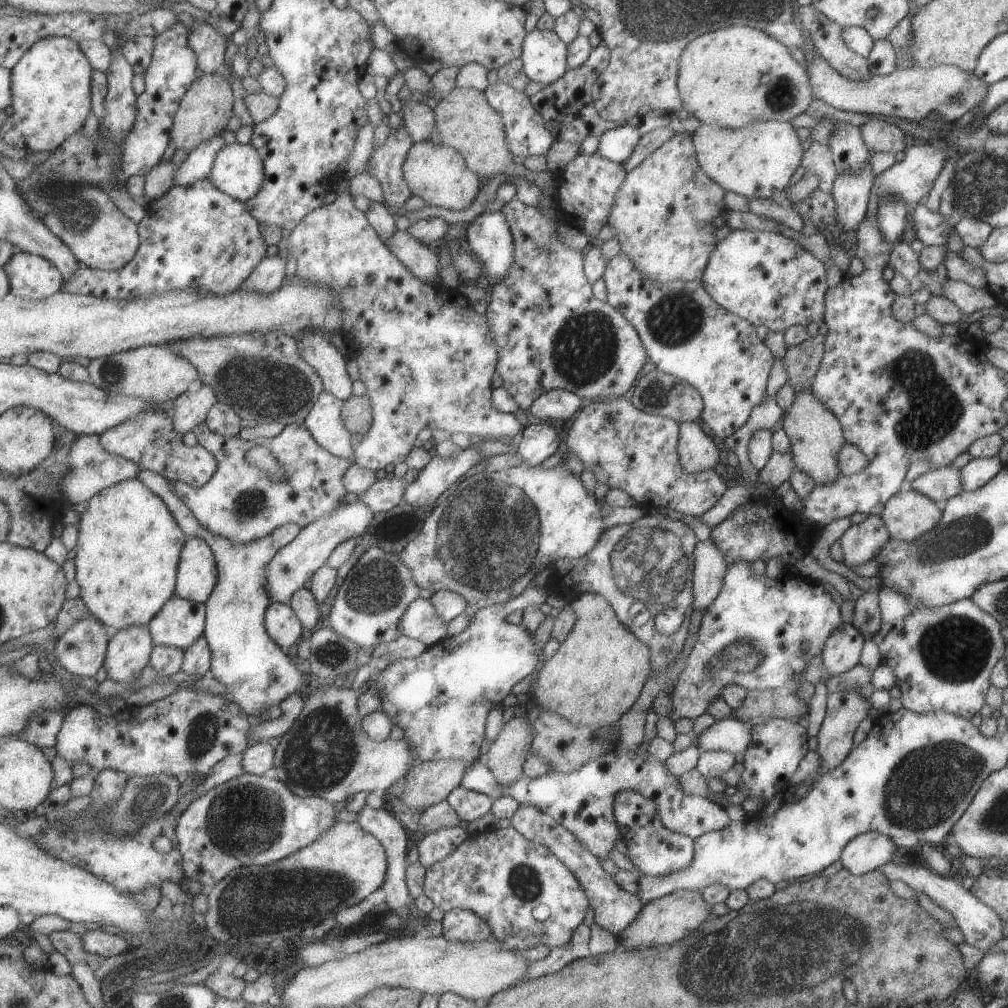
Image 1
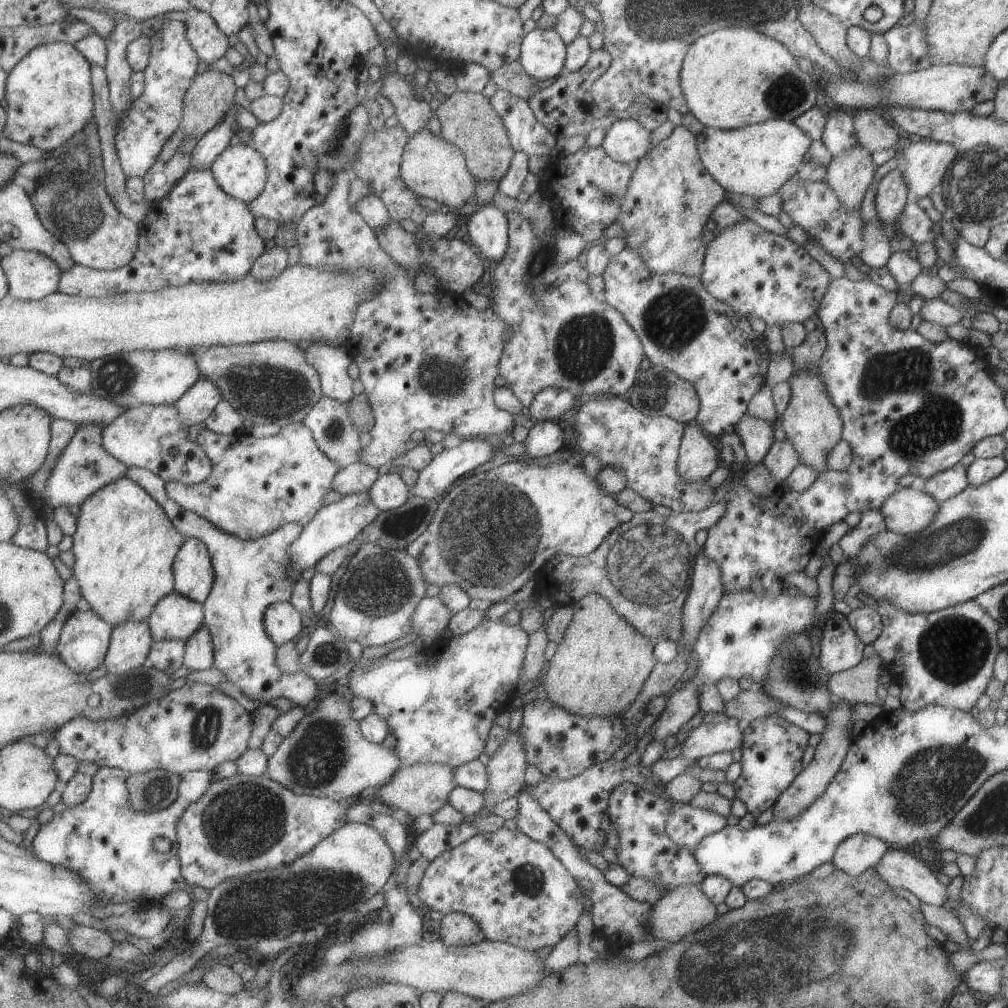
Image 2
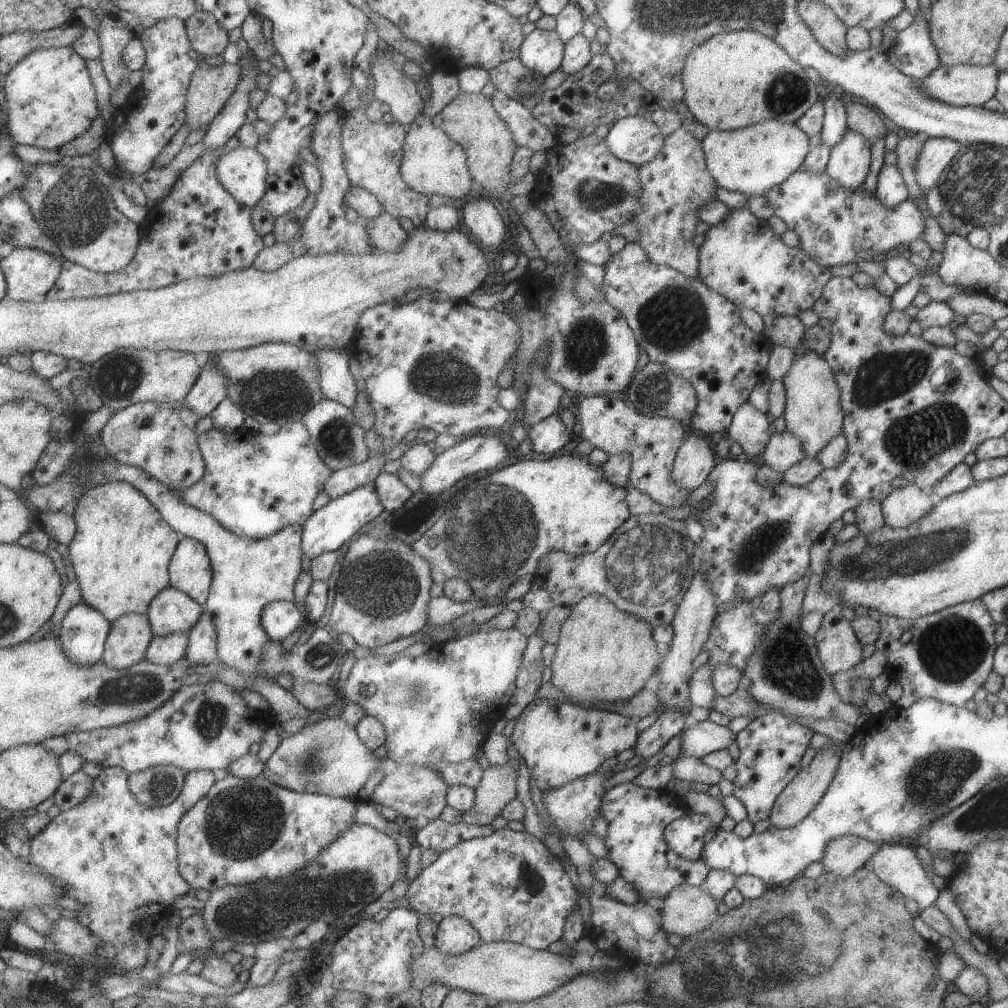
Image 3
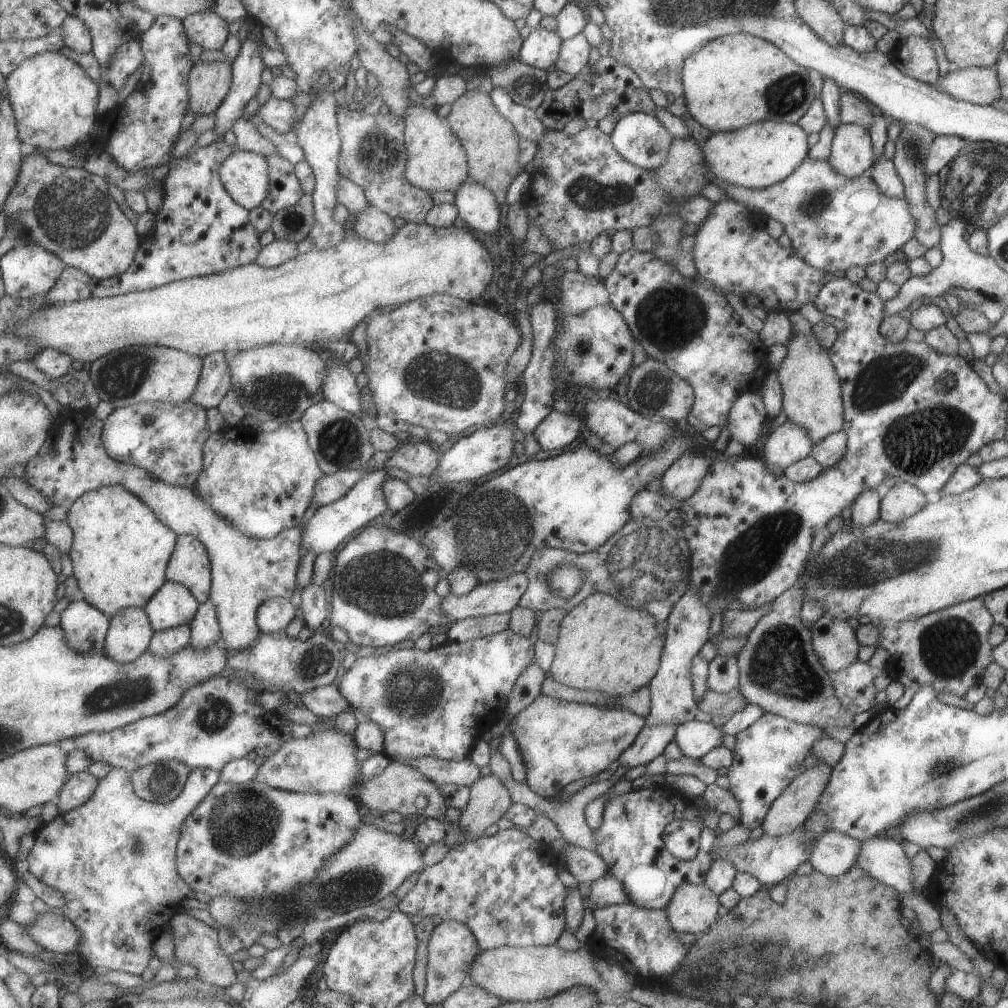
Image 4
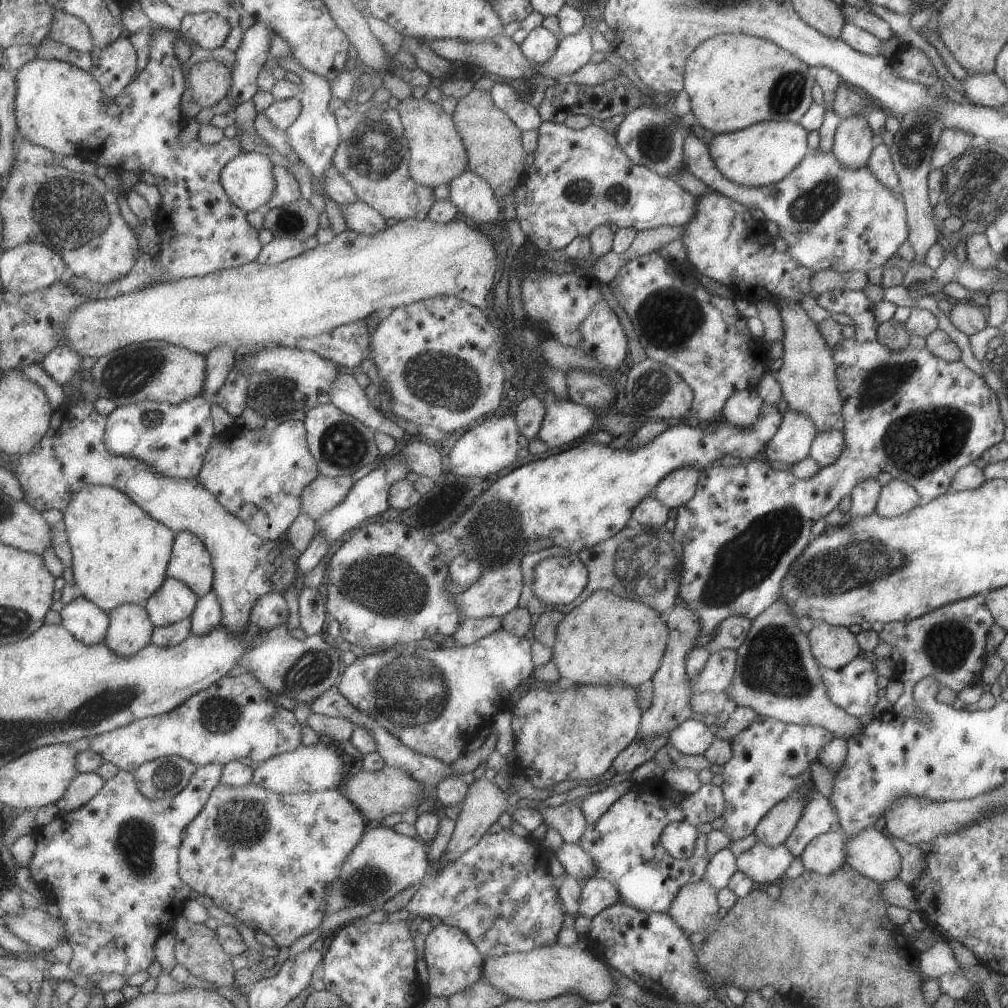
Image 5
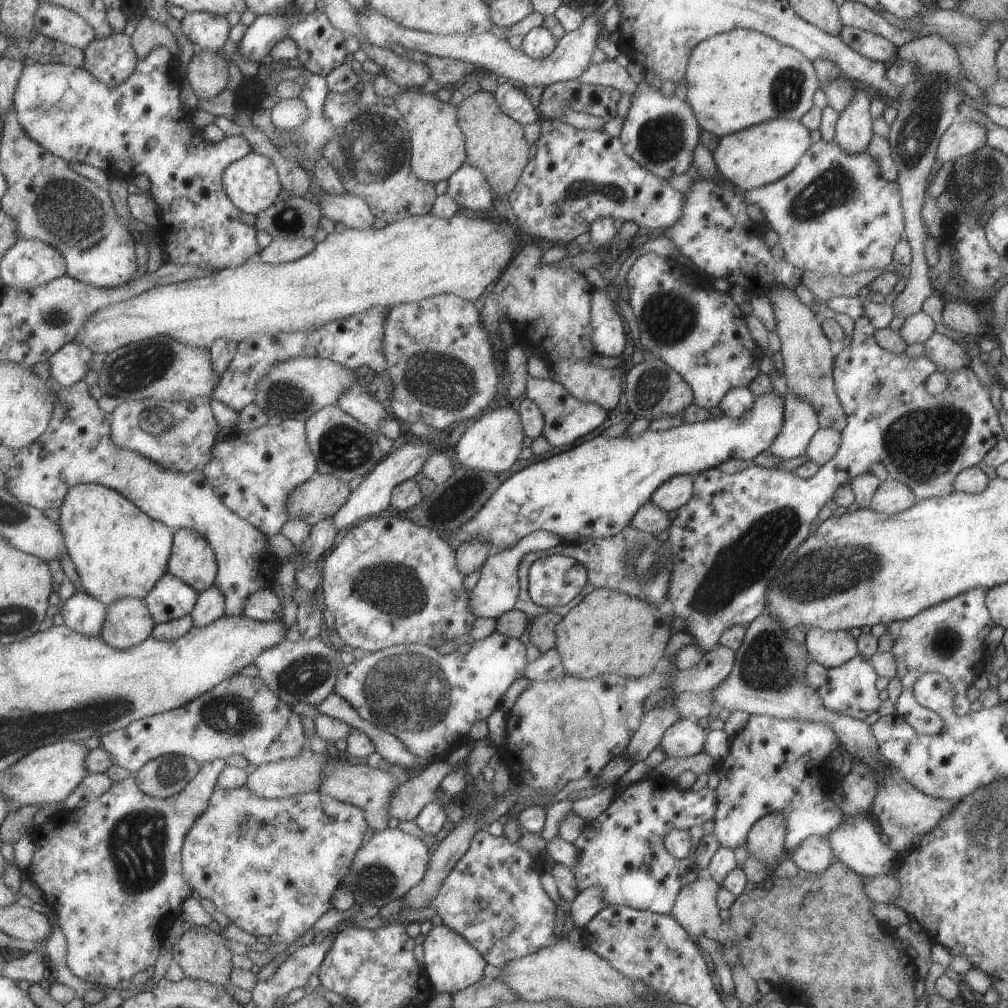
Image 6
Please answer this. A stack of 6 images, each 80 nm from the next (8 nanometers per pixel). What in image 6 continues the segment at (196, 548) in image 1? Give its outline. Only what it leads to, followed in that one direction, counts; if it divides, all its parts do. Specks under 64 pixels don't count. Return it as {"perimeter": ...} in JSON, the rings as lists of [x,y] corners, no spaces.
{"perimeter":[[[190,528],[175,530],[168,572],[205,592],[218,579],[218,556],[206,536]]]}

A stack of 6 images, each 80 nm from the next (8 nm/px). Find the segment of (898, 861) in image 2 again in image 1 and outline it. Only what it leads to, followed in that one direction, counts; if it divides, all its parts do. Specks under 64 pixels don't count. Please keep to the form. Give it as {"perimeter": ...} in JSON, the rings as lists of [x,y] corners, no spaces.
{"perimeter":[[[897,859],[888,860],[879,869],[889,882],[901,880],[905,886],[914,890],[915,893],[927,895],[933,904],[948,910],[955,919],[959,930],[961,930],[964,942],[974,950],[986,952],[989,947],[1003,938],[1001,936],[1003,922],[998,917],[998,914],[993,912],[993,909],[987,905],[981,904],[979,899],[967,890],[968,884],[957,880],[955,875],[940,875],[939,873],[931,872],[929,867],[908,864],[907,861],[898,862]]]}

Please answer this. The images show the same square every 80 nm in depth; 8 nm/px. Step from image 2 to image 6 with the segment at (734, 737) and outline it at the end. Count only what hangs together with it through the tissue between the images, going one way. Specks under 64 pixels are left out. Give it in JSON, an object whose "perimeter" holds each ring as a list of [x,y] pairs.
{"perimeter":[[[679,718],[665,729],[659,746],[666,757],[682,759],[693,756],[703,749],[706,732],[695,720]]]}

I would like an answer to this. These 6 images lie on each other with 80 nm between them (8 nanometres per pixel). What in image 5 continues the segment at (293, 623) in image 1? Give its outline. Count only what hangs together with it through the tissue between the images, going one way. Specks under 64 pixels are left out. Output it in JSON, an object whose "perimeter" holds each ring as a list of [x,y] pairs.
{"perimeter":[[[280,592],[262,596],[255,604],[250,614],[250,620],[255,627],[263,631],[270,631],[280,624],[289,622],[289,604]]]}

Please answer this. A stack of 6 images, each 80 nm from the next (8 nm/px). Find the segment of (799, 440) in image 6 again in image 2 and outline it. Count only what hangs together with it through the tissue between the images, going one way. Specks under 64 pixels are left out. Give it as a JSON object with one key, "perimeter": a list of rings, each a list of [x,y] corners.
{"perimeter":[[[787,439],[783,442],[774,441],[763,456],[762,464],[779,485],[789,476],[789,472],[798,466],[797,452],[793,450],[791,442]]]}

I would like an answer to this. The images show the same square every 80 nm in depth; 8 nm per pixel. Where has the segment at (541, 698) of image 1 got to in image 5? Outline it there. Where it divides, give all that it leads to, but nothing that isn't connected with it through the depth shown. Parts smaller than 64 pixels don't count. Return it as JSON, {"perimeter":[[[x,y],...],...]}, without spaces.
{"perimeter":[[[598,590],[569,611],[556,626],[554,659],[560,678],[573,685],[596,685],[619,682],[634,689],[649,680],[659,668],[668,639],[664,617],[639,601],[625,600],[614,592]]]}

